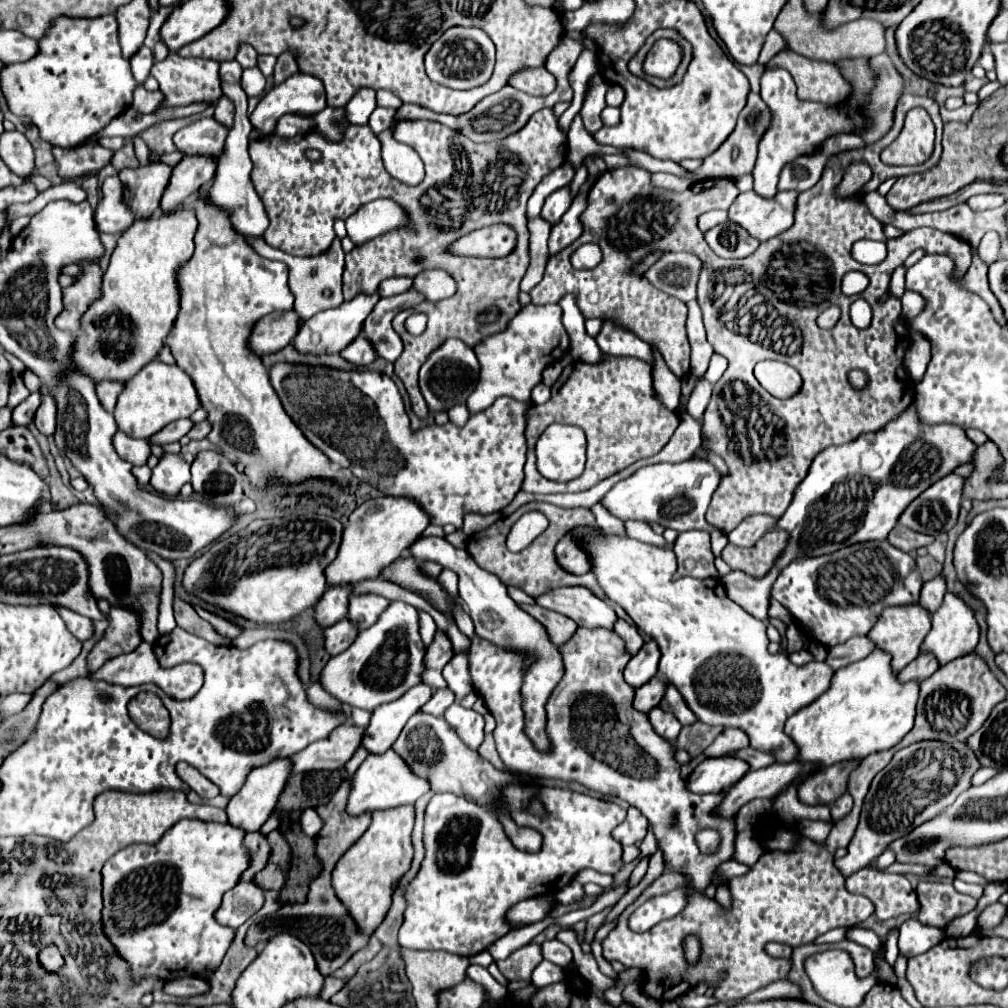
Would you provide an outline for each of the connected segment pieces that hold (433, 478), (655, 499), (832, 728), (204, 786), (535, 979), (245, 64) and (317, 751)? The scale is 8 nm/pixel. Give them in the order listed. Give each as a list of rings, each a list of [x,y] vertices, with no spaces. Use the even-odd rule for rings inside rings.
[[[278,362],[270,366],[268,374],[286,414],[318,450],[322,450],[334,464],[346,470],[350,468],[356,478],[370,482],[384,494],[414,498],[430,514],[432,524],[452,524],[456,530],[460,530],[464,514],[500,512],[520,492],[524,480],[522,468],[528,450],[524,438],[526,412],[532,408],[532,402],[520,404],[518,400],[504,396],[496,400],[492,408],[472,414],[464,426],[456,426],[452,422],[446,422],[442,426],[428,424],[414,432],[410,428],[400,390],[386,374],[372,370],[336,370],[328,366],[290,362]]]
[[[690,458],[678,464],[654,464],[644,466],[630,478],[618,482],[602,500],[602,504],[620,520],[658,522],[664,528],[684,530],[716,530],[704,520],[706,508],[714,490],[720,484],[722,474],[706,458]]]
[[[874,650],[872,656],[856,662],[856,664],[850,664],[848,668],[840,668],[832,678],[830,688],[816,702],[812,702],[810,706],[798,710],[794,716],[788,718],[786,734],[790,734],[800,748],[798,760],[822,764],[822,768],[826,768],[826,766],[832,766],[832,764],[844,762],[844,760],[866,758],[872,752],[888,750],[888,748],[896,746],[908,734],[908,730],[912,730],[920,684],[916,680],[900,682],[896,672],[890,666],[890,660],[892,660],[892,656],[888,652]]]
[[[178,762],[176,764],[176,772],[178,772],[180,780],[186,782],[190,786],[190,790],[198,792],[202,798],[214,798],[214,796],[218,796],[218,792],[220,792],[218,786],[212,784],[208,778],[204,778],[194,766],[190,766],[186,762]]]
[[[542,960],[536,970],[532,972],[532,984],[542,988],[546,984],[552,984],[552,982],[560,982],[564,978],[564,972],[560,966],[548,962],[548,960]]]
[[[242,44],[240,50],[238,50],[238,56],[236,56],[236,60],[240,62],[242,68],[252,68],[252,66],[256,66],[256,58],[258,58],[258,54],[256,54],[248,44]]]
[[[354,724],[338,726],[328,738],[318,740],[292,756],[294,772],[310,770],[338,770],[342,768],[364,738],[364,728]]]

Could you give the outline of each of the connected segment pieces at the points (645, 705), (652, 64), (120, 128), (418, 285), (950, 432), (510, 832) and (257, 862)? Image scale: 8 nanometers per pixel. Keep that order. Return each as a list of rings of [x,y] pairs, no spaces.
[[[652,678],[648,684],[642,684],[640,688],[636,688],[634,708],[642,710],[642,712],[650,712],[654,706],[660,704],[666,688],[668,688],[668,684],[660,678]]]
[[[658,40],[650,50],[650,58],[646,56],[644,60],[644,72],[658,78],[670,78],[678,68],[680,58],[682,58],[682,50],[676,42]]]
[[[206,104],[162,108],[162,110],[156,110],[152,114],[140,114],[140,112],[132,112],[132,108],[128,108],[126,112],[122,112],[122,116],[116,116],[116,120],[112,120],[112,124],[108,124],[108,128],[104,128],[96,138],[92,138],[92,142],[96,142],[102,136],[134,138],[142,130],[146,130],[146,128],[150,128],[154,124],[160,124],[164,120],[174,120],[174,118],[188,118],[188,116],[200,114],[204,110],[206,110]]]
[[[422,270],[414,276],[414,288],[426,294],[428,302],[438,302],[456,294],[456,280],[446,270]]]
[[[915,403],[882,430],[866,434],[866,440],[858,436],[850,444],[828,446],[814,458],[812,470],[804,482],[800,482],[790,508],[776,524],[776,530],[782,528],[790,534],[786,552],[764,578],[744,576],[744,572],[732,570],[724,578],[728,598],[754,618],[766,620],[770,588],[792,558],[832,554],[844,546],[866,540],[886,540],[904,508],[928,486],[954,472],[958,466],[972,462],[976,448],[978,446],[958,426],[924,426],[917,416]]]
[[[506,812],[500,814],[500,822],[506,835],[517,849],[525,852],[540,850],[543,838],[538,831],[532,828],[518,827]]]
[[[260,830],[246,834],[244,844],[246,844],[246,846],[250,848],[250,852],[252,852],[252,862],[250,862],[250,868],[242,874],[242,880],[254,880],[256,872],[260,872],[260,870],[266,866],[272,848],[270,848],[266,836],[264,836]]]

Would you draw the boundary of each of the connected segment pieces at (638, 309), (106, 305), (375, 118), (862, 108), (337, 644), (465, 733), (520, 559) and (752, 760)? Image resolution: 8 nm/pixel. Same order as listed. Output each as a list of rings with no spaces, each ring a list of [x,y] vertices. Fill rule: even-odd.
[[[624,167],[606,170],[593,184],[587,196],[586,210],[582,212],[582,236],[560,254],[550,256],[542,282],[530,292],[534,304],[558,302],[568,290],[578,296],[578,306],[586,318],[620,322],[628,332],[656,348],[676,378],[684,378],[690,372],[690,345],[686,336],[688,308],[682,300],[648,288],[644,276],[634,274],[634,266],[654,250],[662,252],[692,252],[704,262],[704,280],[716,284],[714,274],[718,270],[740,268],[740,260],[724,260],[716,256],[697,226],[698,216],[712,208],[728,210],[738,188],[734,180],[704,180],[682,192],[664,188],[652,188],[650,172],[644,168]],[[672,220],[676,220],[672,224]],[[596,242],[604,258],[592,270],[576,270],[570,264],[572,252],[586,244]]]
[[[174,208],[156,218],[136,220],[120,236],[104,274],[102,298],[96,300],[84,314],[82,330],[76,338],[72,360],[82,372],[92,376],[96,382],[104,378],[126,382],[140,372],[144,364],[156,358],[180,310],[176,272],[194,252],[196,228],[198,220],[192,210]],[[94,324],[98,324],[96,332],[106,332],[110,340],[120,338],[122,332],[130,332],[130,338],[126,338],[126,342],[110,342],[108,338],[102,338],[102,334],[94,334]]]
[[[376,107],[370,115],[368,125],[371,127],[373,132],[382,132],[391,127],[393,118],[395,116],[396,109]],[[384,126],[384,128],[382,128]]]
[[[838,62],[840,74],[850,84],[852,92],[846,102],[838,106],[826,106],[820,102],[802,102],[796,98],[796,88],[792,78],[786,76],[786,70],[774,68],[762,76],[762,98],[766,100],[772,120],[758,144],[758,160],[752,172],[754,192],[764,198],[772,198],[778,192],[778,178],[786,164],[792,164],[796,158],[816,152],[828,138],[836,134],[860,134],[872,126],[872,116],[866,112],[868,94],[874,88],[874,74],[868,62]]]
[[[348,618],[336,622],[332,628],[326,628],[324,638],[326,638],[326,650],[334,656],[344,652],[358,636],[356,624],[352,624]]]
[[[452,704],[446,714],[446,722],[456,728],[458,736],[464,740],[464,744],[472,750],[476,750],[484,740],[484,718],[468,708],[462,708],[460,704]]]
[[[530,502],[530,504],[524,504],[522,508],[518,508],[514,514],[506,516],[506,518],[500,518],[498,522],[494,522],[492,526],[488,526],[486,530],[474,534],[470,540],[468,540],[468,552],[470,556],[476,560],[476,564],[480,568],[484,568],[486,572],[498,576],[504,584],[510,584],[510,586],[518,586],[522,588],[528,596],[532,598],[538,598],[540,594],[548,592],[548,590],[554,590],[554,588],[560,588],[560,586],[586,586],[588,590],[596,592],[596,596],[600,596],[602,600],[608,602],[608,596],[604,596],[604,590],[600,588],[598,580],[594,574],[584,574],[584,576],[574,576],[570,572],[566,572],[558,560],[556,560],[556,554],[554,554],[554,546],[574,528],[580,528],[580,526],[592,526],[594,524],[594,514],[588,510],[588,508],[560,508],[560,506],[552,506],[552,504],[542,504],[542,502]],[[530,510],[540,510],[546,514],[546,518],[550,520],[550,526],[548,530],[538,536],[526,550],[518,552],[518,554],[512,554],[508,548],[506,548],[506,537],[513,524],[524,514],[524,512],[530,512]]]
[[[750,746],[744,748],[744,750],[740,750],[740,752],[736,752],[736,754],[732,754],[732,756],[738,756],[742,760],[746,760],[752,770],[764,768],[764,766],[770,766],[770,764],[776,762],[776,758],[772,756],[772,752],[760,752],[760,750],[754,750]]]

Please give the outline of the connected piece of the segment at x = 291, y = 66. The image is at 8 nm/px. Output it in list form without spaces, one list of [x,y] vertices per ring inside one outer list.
[[[284,52],[282,56],[278,56],[276,68],[274,68],[274,82],[276,82],[276,84],[284,82],[288,76],[296,74],[296,70],[298,70],[296,58],[294,58],[290,52]]]

